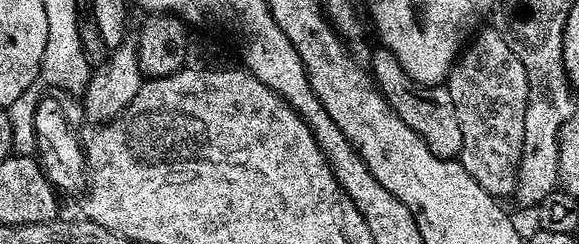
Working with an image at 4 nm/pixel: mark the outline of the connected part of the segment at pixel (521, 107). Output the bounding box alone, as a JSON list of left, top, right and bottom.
[447,30,529,197]

